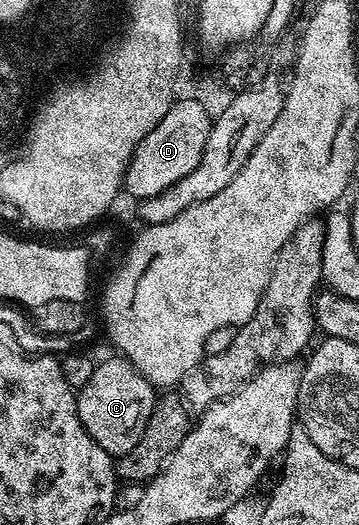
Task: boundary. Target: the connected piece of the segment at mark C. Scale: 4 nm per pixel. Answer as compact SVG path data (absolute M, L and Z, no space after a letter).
M111 355L97 364L94 375L76 393L76 414L82 427L113 459L119 459L138 447L142 431L154 411L158 393L125 357Z

